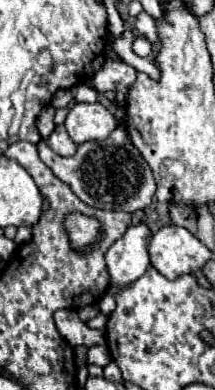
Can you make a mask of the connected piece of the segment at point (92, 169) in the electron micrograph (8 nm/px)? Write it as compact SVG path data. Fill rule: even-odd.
M117 127L103 141L81 143L73 157L55 155L45 141L39 141L37 149L41 161L55 173L55 177L67 183L71 191L91 207L135 213L151 205L151 199L155 195L155 179L151 175L151 169L147 167L147 161L139 155L139 151L135 151L135 147L131 147L131 141L127 139L127 131L123 131L123 127Z

